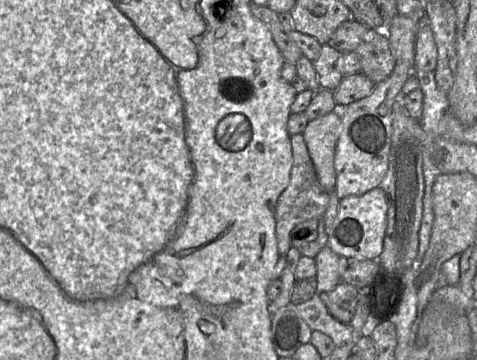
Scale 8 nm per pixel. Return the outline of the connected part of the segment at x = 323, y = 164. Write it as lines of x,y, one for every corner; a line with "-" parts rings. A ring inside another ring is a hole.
332,111
310,120
302,134
319,182
328,193
336,185
334,158
341,122
339,112

